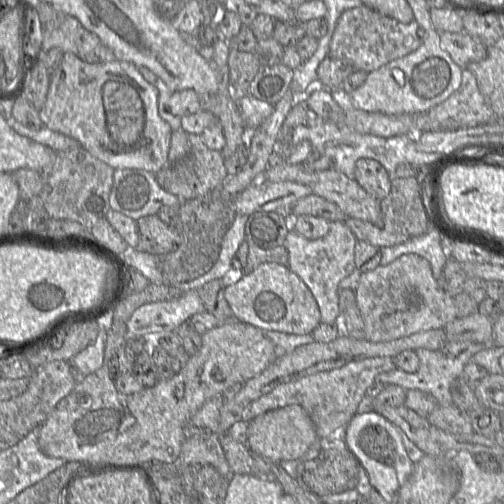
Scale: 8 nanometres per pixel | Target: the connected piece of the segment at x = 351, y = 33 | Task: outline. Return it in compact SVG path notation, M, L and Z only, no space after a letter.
M364 4L347 9L337 21L328 56L334 59L349 60L354 70L369 73L418 49L422 44L417 36L418 27L419 24L414 19L408 24L403 24Z

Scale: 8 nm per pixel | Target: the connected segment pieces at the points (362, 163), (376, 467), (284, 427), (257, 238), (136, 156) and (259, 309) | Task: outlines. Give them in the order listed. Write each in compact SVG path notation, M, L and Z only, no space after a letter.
M358 159L353 178L378 200L385 199L390 193L392 181L385 168L374 159Z
M363 408L344 428L342 439L359 459L360 466L365 469L371 486L381 495L395 495L400 488L395 463L398 462L402 466L405 457L410 464L414 464L405 450L402 437L396 427L378 412L371 408Z
M289 405L268 411L248 423L246 445L251 453L269 462L300 459L310 446L319 439L314 424L300 405Z
M258 211L248 216L245 225L246 241L253 241L263 249L272 249L283 246L285 238L291 230L291 221L276 212Z
M72 52L63 53L59 67L50 75L50 85L39 116L45 127L75 139L82 148L114 169L142 169L157 173L168 165L172 128L158 113L159 92L130 62L87 63Z
M262 263L239 281L225 288L235 320L251 324L263 331L279 331L288 334L312 334L321 323L319 306L306 284L288 266L278 263Z

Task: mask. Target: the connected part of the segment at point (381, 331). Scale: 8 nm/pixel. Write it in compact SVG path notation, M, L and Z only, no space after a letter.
M404 254L392 263L361 274L355 290L356 305L365 324L365 339L386 342L417 332L444 329L455 320L453 297L434 278L430 263L416 254Z

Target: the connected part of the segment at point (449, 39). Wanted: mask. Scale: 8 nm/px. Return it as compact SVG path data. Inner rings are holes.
M465 31L439 32L440 46L461 68L471 62L478 62L487 57L488 48L482 41L472 37Z

